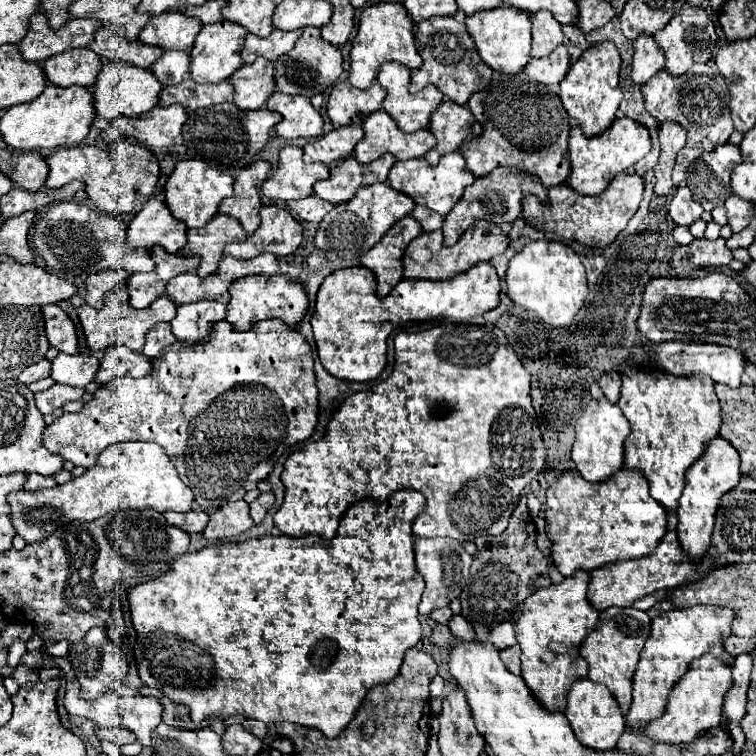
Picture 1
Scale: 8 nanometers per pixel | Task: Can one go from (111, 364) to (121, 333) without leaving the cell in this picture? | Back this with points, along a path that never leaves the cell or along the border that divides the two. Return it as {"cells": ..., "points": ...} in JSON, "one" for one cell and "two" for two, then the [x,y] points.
{"cells":"two","points":[[105,350],[109,346],[125,345],[128,346],[131,350],[136,350],[137,352],[143,351]]}

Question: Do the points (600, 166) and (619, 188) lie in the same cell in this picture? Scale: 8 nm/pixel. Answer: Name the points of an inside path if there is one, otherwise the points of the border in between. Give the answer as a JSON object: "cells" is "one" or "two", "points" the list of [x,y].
{"cells":"two","points":[[566,183],[579,194],[598,196],[601,192],[605,191],[609,182],[612,182],[613,178],[617,177],[617,174],[631,171]]}

